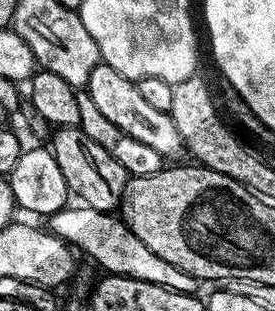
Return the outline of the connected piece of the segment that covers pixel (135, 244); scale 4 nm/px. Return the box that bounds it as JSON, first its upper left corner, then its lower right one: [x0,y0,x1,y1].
[48,205,199,293]

